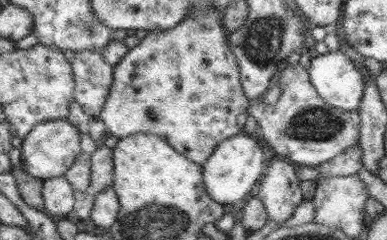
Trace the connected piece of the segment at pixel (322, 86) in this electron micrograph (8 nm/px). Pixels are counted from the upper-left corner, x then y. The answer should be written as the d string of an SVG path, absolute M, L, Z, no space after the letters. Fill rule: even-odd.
M339 51L313 58L308 76L326 104L342 112L358 111L363 97L363 78Z

